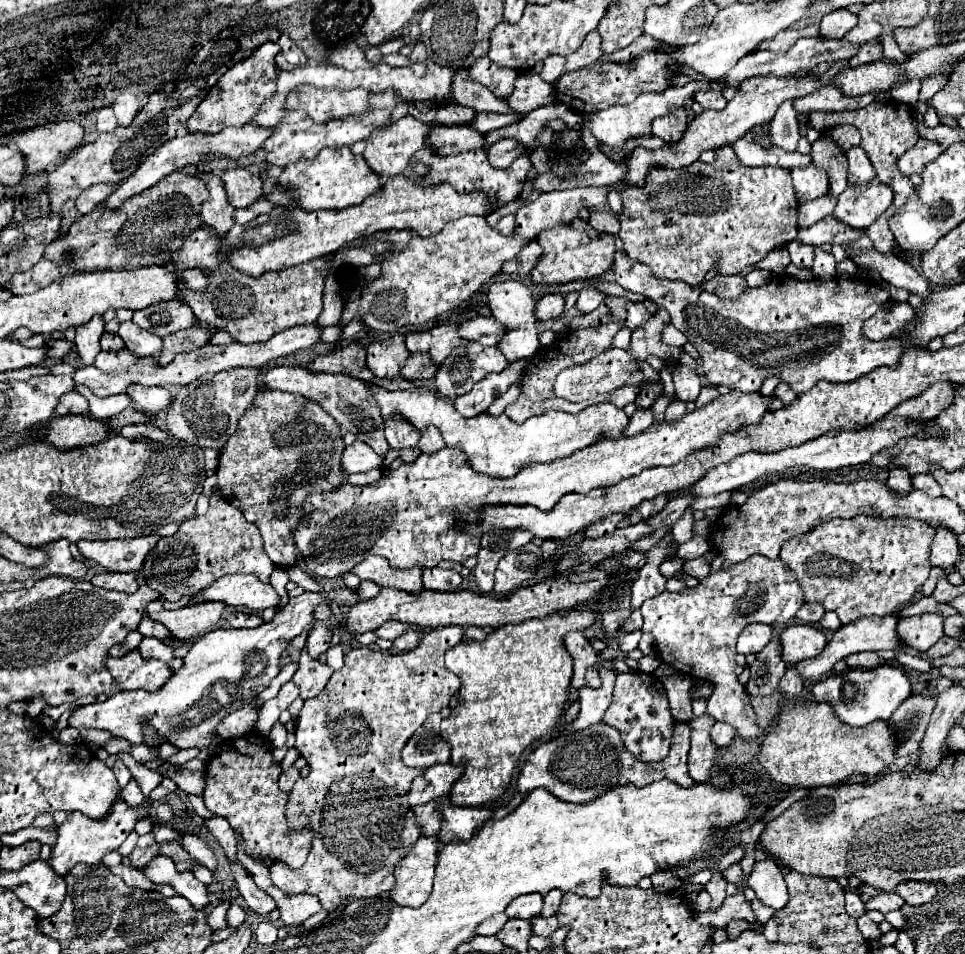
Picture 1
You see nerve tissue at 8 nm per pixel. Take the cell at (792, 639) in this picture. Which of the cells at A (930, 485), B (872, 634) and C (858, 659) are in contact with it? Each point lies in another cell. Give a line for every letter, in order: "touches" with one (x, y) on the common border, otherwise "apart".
A: apart
B: touches (815, 655)
C: apart

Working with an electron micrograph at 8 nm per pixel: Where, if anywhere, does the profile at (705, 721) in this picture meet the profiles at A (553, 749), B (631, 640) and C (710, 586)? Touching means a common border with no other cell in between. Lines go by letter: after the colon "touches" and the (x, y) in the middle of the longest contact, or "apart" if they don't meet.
A: touches (688, 752)
B: apart
C: touches (711, 716)

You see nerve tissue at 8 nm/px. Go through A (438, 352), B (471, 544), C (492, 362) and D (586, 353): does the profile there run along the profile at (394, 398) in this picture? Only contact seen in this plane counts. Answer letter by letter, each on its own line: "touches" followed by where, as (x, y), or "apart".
A: apart
B: touches (521, 469)
C: touches (441, 395)
D: touches (544, 412)

